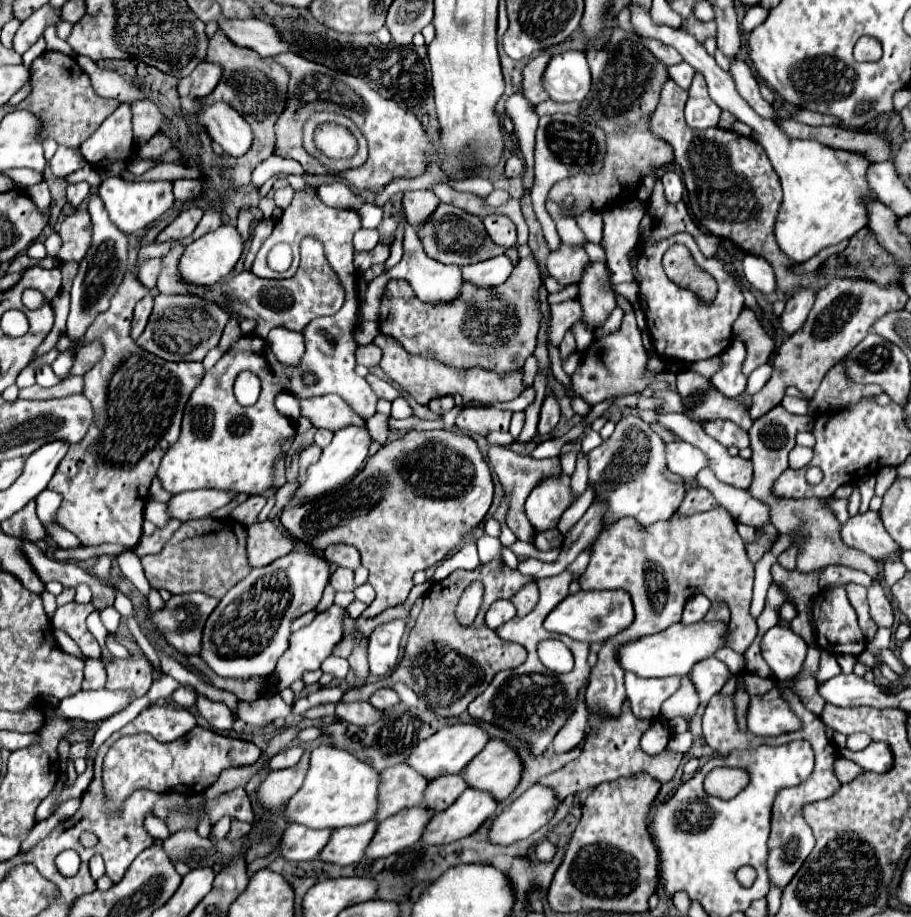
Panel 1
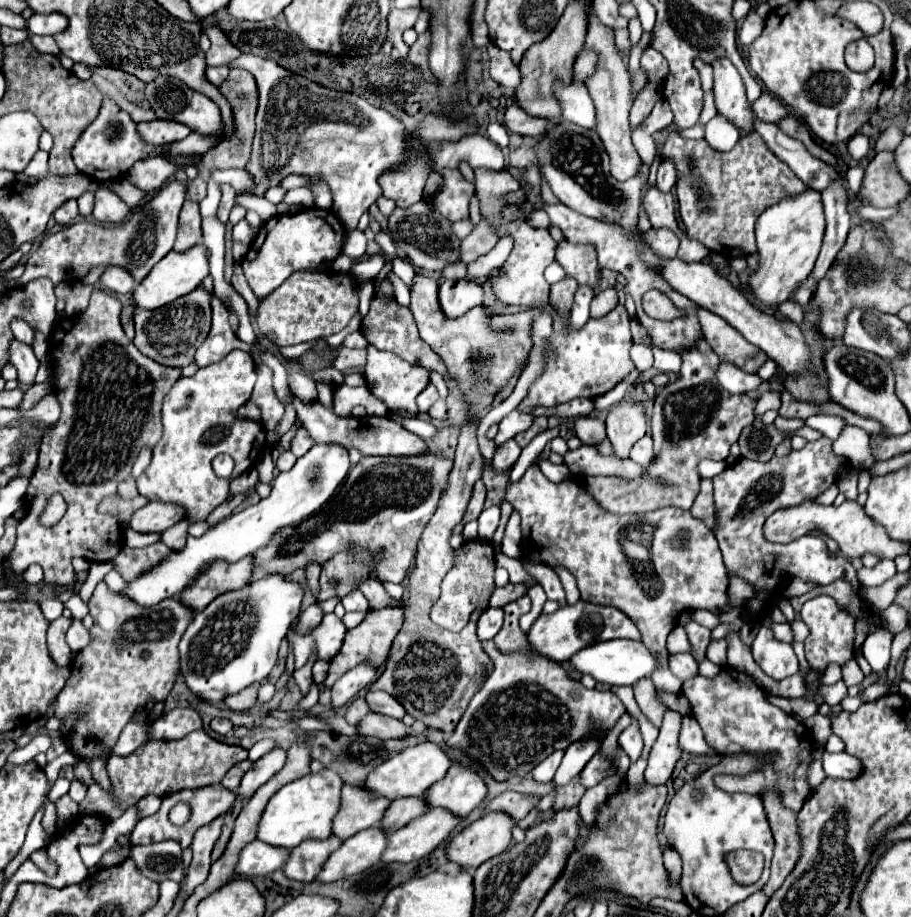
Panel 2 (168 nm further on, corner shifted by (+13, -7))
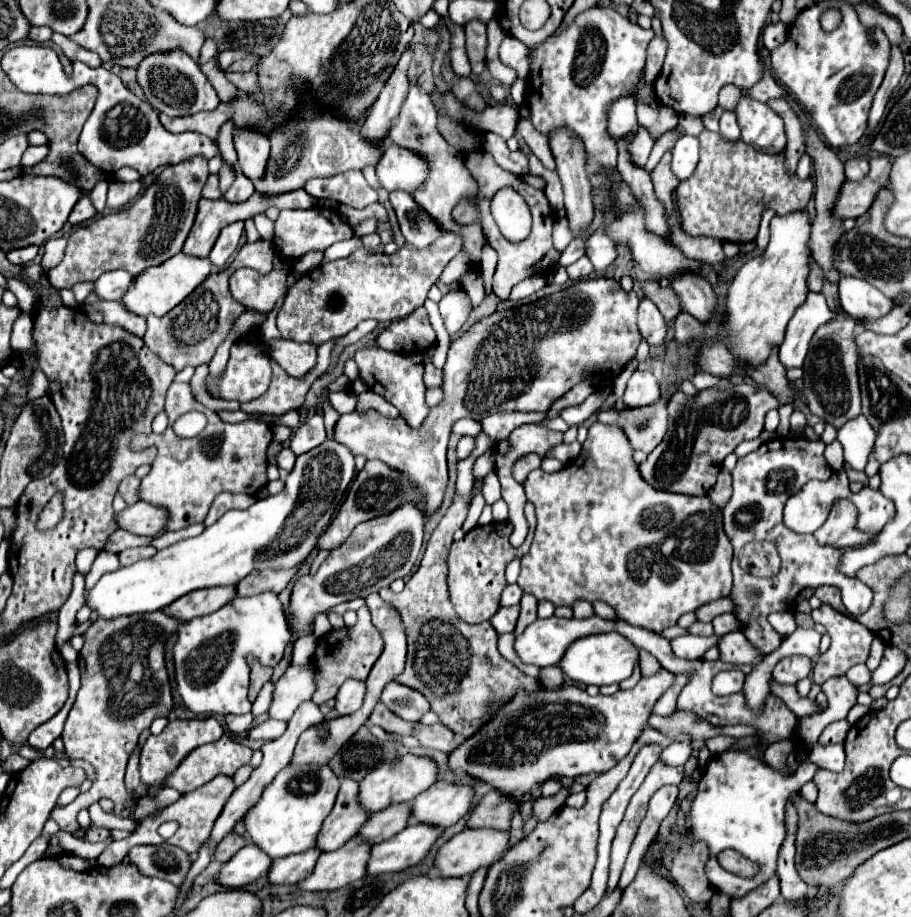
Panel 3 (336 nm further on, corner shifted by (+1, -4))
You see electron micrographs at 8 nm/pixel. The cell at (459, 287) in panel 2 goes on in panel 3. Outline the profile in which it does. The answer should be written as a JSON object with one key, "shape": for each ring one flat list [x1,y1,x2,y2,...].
{"shape":[[458,289,454,293,448,293,442,297,442,301,438,303,440,305,440,315,444,319,444,327,450,335,458,333,460,327,466,323,468,319,468,313,472,311,472,303,470,303,470,297,466,291]]}

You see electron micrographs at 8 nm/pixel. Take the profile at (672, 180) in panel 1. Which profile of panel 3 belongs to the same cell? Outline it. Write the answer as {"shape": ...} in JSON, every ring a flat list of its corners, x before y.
{"shape":[[682,135,672,153,672,171,676,173,678,179,686,179,694,173,696,165,698,165,698,151,700,151,700,143,698,143,698,137,692,137,692,135]]}

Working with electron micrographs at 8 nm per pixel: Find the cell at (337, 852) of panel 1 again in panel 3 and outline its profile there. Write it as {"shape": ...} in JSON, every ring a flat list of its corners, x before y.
{"shape":[[308,849,298,855,274,859,268,869,268,881,272,885,284,885,284,883,300,883,304,877,308,877,316,865,316,859,320,857,318,849]]}

